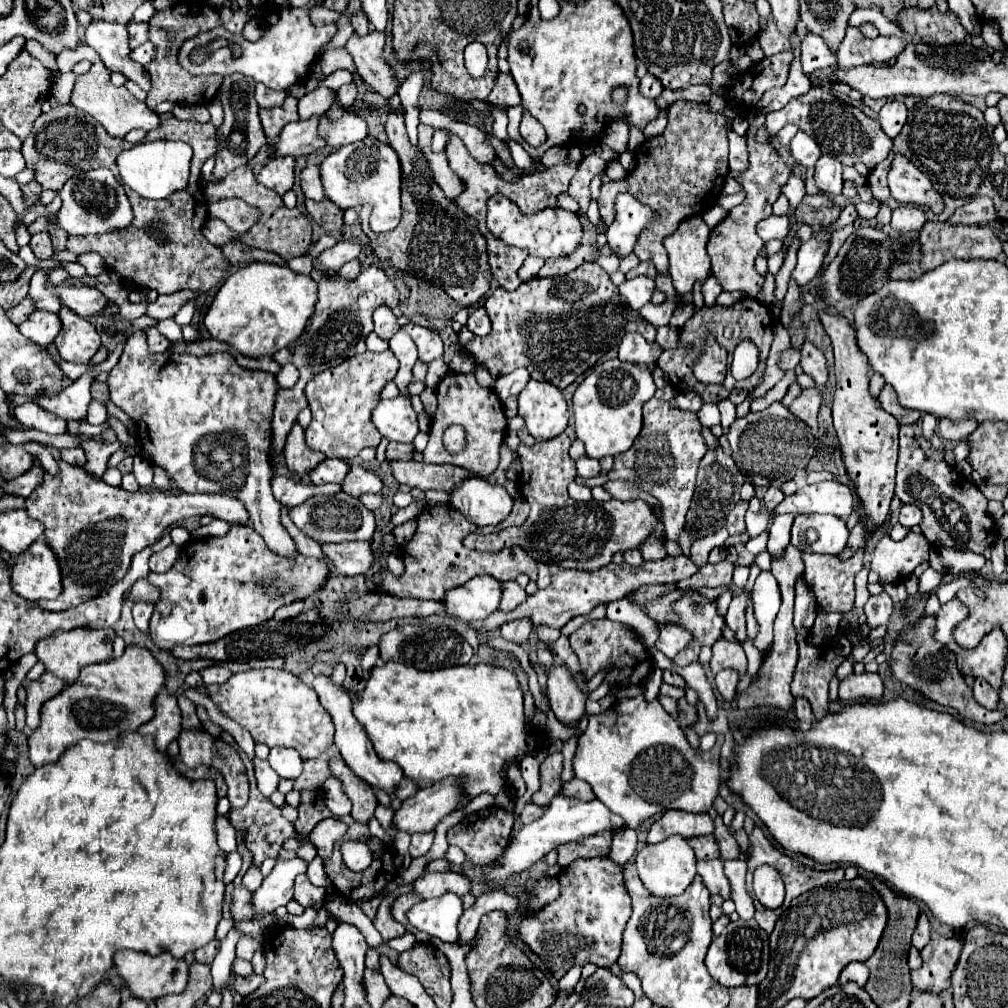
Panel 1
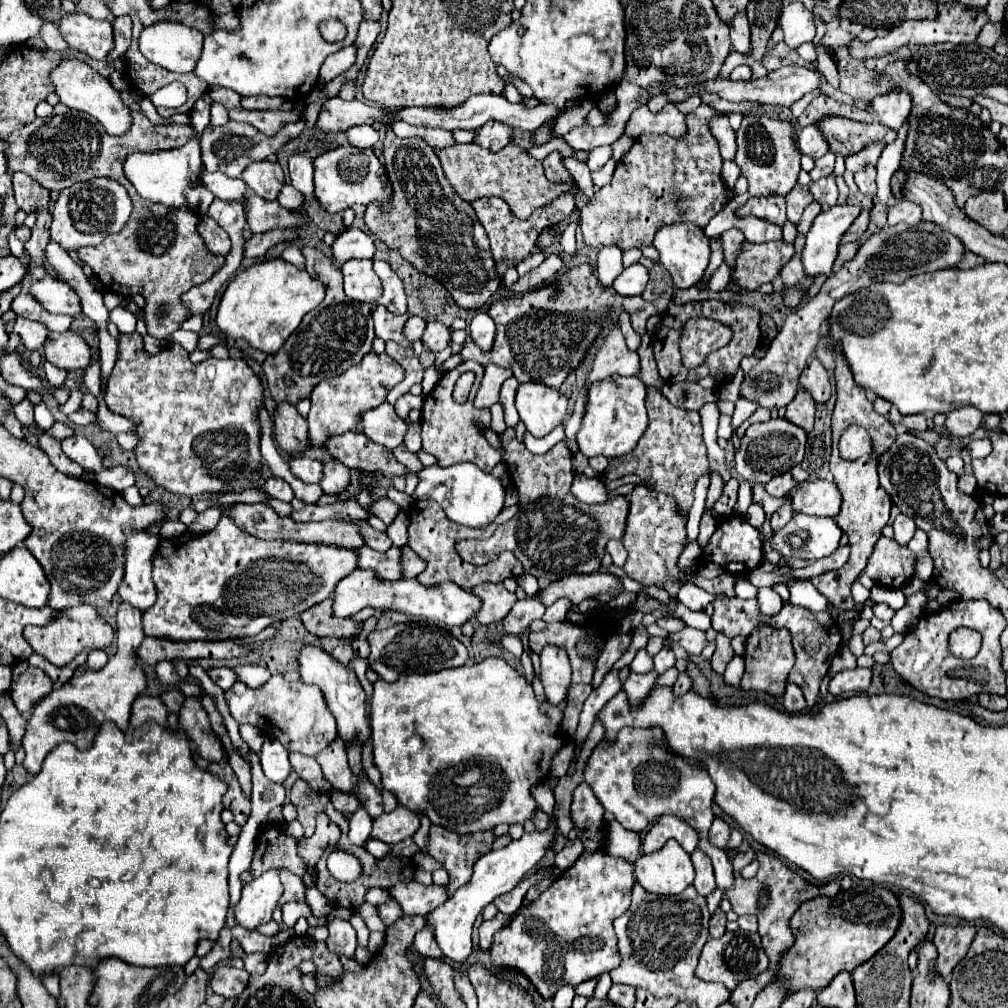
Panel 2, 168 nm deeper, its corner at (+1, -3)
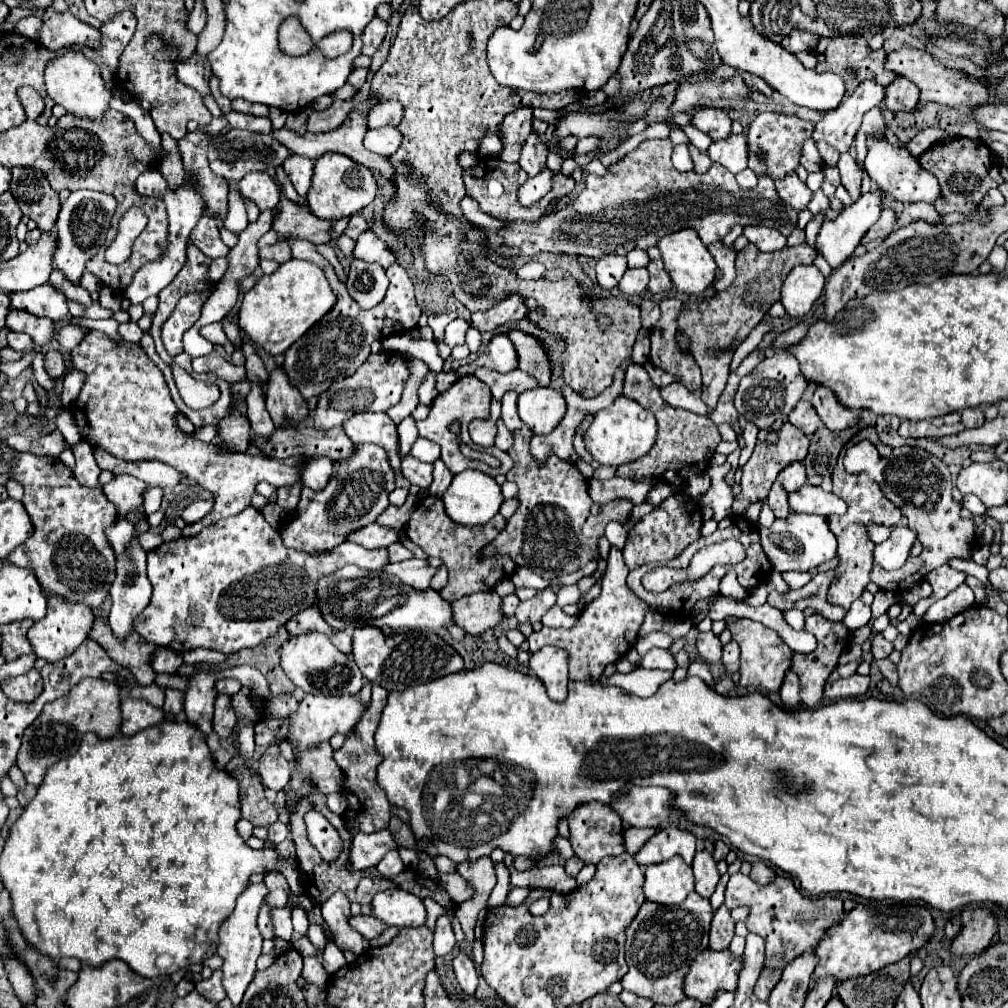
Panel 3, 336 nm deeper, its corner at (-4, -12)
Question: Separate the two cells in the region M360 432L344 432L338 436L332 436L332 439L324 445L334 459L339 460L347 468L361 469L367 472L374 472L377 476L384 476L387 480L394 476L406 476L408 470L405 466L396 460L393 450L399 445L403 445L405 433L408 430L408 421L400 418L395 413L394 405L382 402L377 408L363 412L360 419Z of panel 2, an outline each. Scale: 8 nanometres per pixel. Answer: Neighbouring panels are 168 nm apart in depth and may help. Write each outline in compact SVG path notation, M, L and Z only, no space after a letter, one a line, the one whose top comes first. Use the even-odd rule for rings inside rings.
M382 402L377 408L361 414L360 428L367 439L393 451L397 446L403 445L408 421L395 413L394 405Z
M349 431L332 436L332 439L325 443L324 449L350 469L374 472L387 480L394 476L408 475L408 470L396 460L392 450L373 443L373 440L367 439L367 436L360 432Z

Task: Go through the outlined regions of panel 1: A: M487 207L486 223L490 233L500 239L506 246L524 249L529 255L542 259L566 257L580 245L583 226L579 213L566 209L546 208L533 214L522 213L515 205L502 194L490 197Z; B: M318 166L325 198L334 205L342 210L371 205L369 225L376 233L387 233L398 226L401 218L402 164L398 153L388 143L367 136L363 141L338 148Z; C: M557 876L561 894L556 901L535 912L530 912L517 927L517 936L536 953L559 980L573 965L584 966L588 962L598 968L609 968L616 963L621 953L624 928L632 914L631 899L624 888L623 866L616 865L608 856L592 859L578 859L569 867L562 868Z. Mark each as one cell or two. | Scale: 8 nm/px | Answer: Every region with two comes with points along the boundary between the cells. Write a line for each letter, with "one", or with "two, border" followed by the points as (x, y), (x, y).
A: one
B: one
C: one

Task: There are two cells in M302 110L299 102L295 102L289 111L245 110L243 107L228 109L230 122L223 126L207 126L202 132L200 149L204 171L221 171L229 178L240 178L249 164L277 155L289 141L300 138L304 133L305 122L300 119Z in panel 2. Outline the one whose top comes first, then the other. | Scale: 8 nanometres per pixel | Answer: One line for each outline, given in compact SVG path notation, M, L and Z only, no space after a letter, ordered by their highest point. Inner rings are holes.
M299 102L294 103L294 107L289 111L257 111L245 110L243 107L238 109L228 109L228 116L230 121L244 122L251 124L266 134L267 136L274 136L289 123L297 123L300 120L300 111L303 106Z
M299 120L297 123L289 123L281 128L274 136L267 136L257 130L251 124L244 122L230 121L223 126L207 126L202 132L200 139L200 149L204 171L221 171L229 178L240 178L241 173L249 164L261 162L271 156L277 155L289 141L300 138L304 133L305 122Z

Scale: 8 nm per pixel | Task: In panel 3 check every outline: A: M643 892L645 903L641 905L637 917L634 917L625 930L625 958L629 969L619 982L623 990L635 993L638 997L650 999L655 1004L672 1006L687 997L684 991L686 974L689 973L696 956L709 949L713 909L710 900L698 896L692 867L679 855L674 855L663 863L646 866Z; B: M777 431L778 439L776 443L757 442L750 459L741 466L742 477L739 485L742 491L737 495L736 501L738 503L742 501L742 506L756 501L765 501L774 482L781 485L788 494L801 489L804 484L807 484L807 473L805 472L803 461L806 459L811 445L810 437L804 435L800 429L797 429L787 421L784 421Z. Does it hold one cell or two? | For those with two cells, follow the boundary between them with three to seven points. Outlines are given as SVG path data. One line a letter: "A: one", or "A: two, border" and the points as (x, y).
A: two, border (694, 890), (679, 904), (666, 905), (645, 900)
B: two, border (802, 462), (794, 461), (788, 464), (777, 475), (776, 481)

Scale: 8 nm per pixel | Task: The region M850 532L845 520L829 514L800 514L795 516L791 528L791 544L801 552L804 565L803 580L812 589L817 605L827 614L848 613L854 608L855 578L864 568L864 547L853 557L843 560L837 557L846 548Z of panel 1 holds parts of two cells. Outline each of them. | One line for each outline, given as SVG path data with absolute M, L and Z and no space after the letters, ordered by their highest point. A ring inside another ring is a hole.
M800 514L791 528L791 544L800 552L838 556L846 548L850 532L845 520L829 514Z
M864 547L858 549L853 557L843 560L837 556L820 555L812 552L801 552L804 565L803 580L812 589L817 605L822 607L827 614L835 612L848 613L854 608L855 602L855 578L864 568Z

